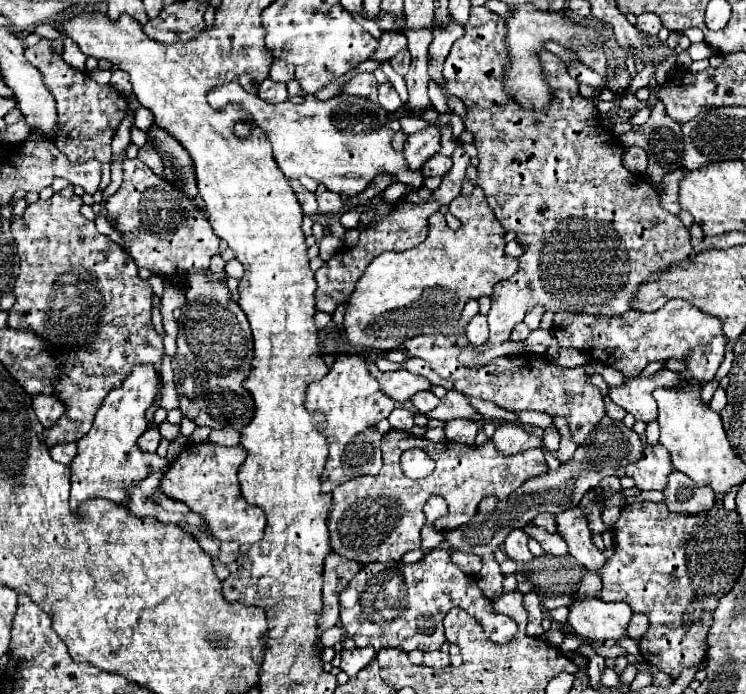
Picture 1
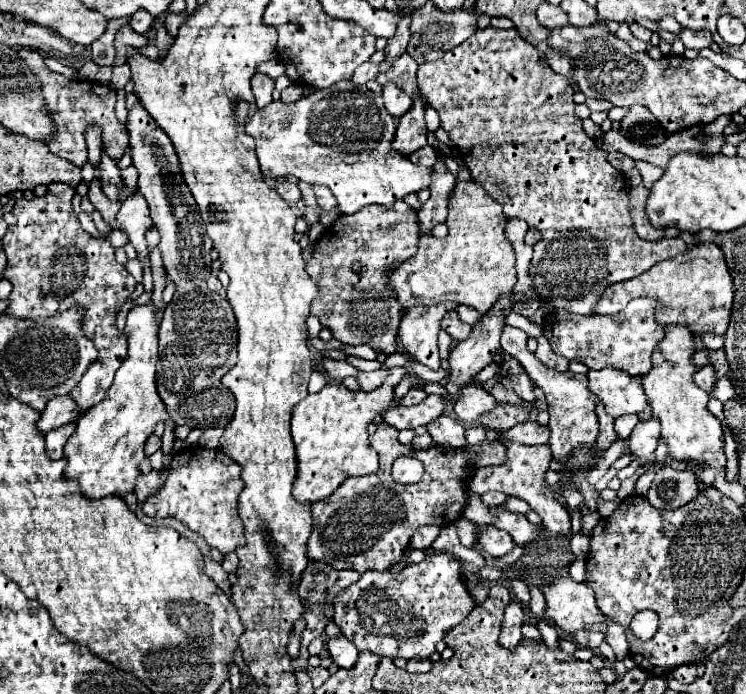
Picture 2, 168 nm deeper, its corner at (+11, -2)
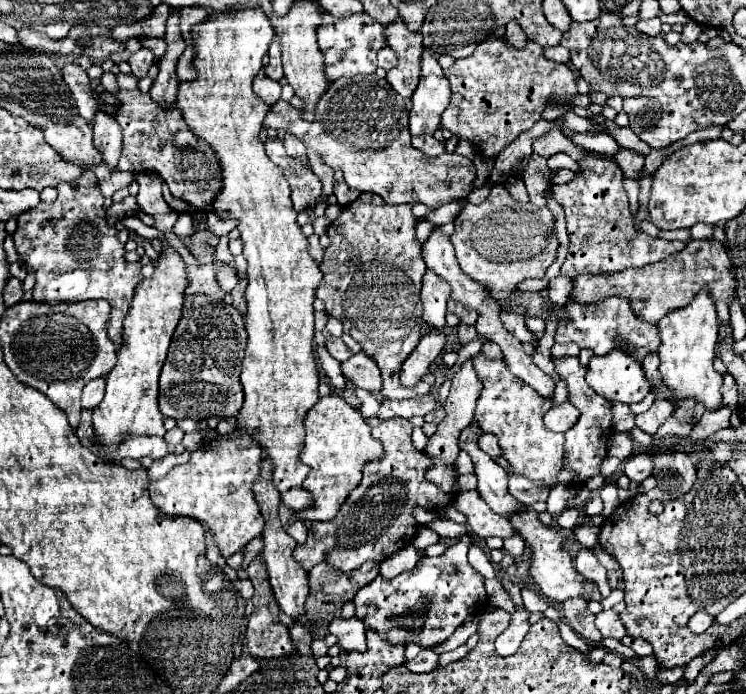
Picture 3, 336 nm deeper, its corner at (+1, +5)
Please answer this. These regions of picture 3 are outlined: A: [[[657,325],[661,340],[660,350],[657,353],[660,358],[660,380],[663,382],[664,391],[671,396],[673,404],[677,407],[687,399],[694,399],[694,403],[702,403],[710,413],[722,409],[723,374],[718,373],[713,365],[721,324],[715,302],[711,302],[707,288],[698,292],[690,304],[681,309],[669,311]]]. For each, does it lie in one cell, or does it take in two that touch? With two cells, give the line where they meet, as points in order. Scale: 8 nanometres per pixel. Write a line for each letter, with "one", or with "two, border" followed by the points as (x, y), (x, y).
A: one

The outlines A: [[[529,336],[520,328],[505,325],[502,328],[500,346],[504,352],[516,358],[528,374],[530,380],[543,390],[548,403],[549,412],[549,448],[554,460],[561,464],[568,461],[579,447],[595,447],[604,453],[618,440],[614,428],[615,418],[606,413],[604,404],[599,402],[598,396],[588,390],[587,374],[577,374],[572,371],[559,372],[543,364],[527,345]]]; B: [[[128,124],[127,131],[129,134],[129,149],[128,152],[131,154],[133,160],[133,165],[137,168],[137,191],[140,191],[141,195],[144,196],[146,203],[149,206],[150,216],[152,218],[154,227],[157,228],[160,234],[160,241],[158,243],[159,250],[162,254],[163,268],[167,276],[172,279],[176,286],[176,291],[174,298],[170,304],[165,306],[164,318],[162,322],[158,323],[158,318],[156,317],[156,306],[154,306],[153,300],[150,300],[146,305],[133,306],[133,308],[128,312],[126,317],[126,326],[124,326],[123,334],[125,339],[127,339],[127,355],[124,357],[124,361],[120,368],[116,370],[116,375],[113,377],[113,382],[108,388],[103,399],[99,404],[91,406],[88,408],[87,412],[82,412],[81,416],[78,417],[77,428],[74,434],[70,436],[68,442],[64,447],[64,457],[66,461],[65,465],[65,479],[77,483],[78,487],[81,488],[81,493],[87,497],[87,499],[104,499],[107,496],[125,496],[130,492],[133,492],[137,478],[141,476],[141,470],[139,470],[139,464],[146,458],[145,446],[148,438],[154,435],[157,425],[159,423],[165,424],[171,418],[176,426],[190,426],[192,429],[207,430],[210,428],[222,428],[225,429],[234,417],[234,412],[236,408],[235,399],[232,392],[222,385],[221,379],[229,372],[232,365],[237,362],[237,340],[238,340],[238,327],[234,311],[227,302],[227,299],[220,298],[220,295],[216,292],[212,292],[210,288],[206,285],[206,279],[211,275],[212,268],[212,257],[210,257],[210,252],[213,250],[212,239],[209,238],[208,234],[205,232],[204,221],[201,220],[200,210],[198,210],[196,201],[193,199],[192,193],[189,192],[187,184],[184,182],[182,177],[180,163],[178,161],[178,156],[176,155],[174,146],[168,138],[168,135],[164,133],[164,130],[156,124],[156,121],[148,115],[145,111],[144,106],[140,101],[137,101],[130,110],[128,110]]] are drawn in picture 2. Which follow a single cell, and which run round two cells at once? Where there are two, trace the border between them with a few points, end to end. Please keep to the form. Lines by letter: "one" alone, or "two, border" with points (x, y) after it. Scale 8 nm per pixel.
A: two, border (598, 401), (595, 406), (598, 420), (595, 447)
B: two, border (159, 323), (158, 353), (154, 366), (155, 387), (170, 417)

